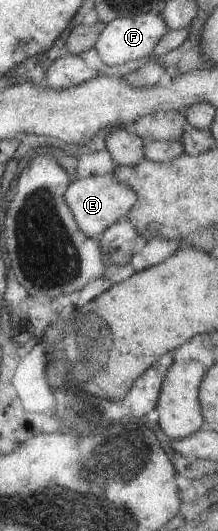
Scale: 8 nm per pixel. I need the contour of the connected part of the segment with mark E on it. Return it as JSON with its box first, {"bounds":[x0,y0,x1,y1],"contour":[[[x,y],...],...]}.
{"bounds":[62,173,136,239],"contour":[[[111,173],[89,175],[85,178],[73,178],[62,195],[70,215],[74,218],[78,231],[86,237],[97,239],[100,233],[118,219],[127,215],[128,209],[136,201],[132,189],[118,183]]]}

